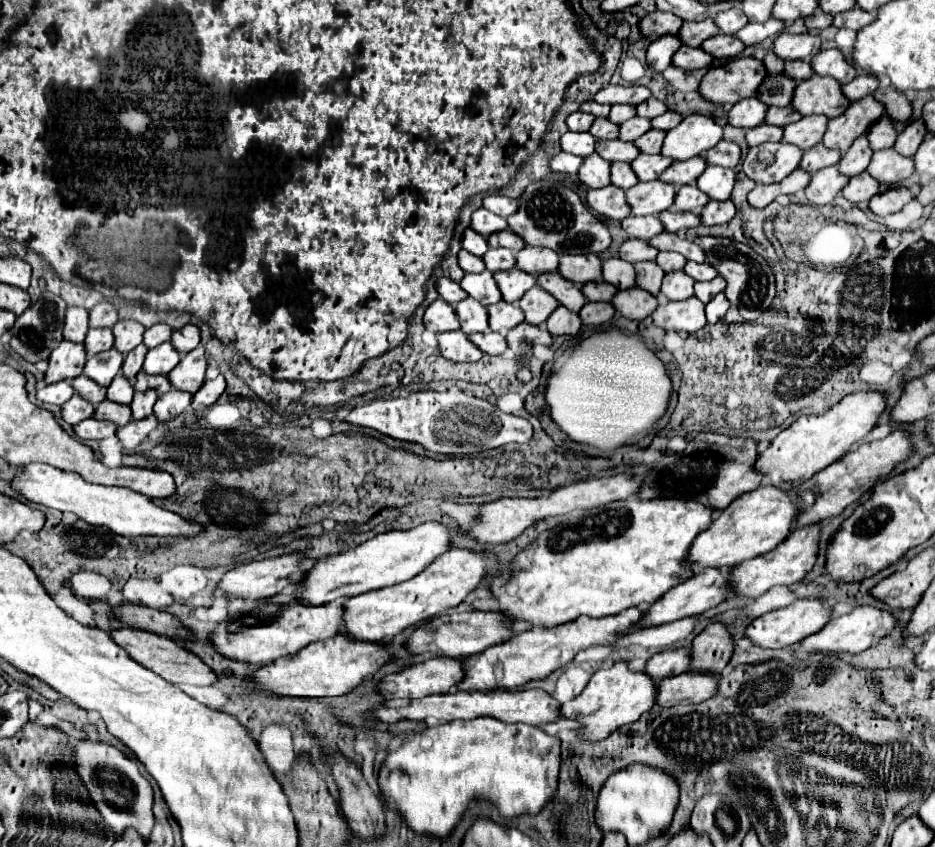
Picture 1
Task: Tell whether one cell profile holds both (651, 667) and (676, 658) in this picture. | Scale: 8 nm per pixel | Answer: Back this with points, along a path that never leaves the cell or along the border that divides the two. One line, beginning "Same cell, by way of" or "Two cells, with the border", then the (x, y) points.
Same cell, by way of (659, 667)

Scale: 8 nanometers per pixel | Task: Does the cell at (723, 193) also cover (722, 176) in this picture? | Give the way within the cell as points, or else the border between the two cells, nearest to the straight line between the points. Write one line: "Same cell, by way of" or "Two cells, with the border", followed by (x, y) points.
Same cell, by way of (724, 185)

